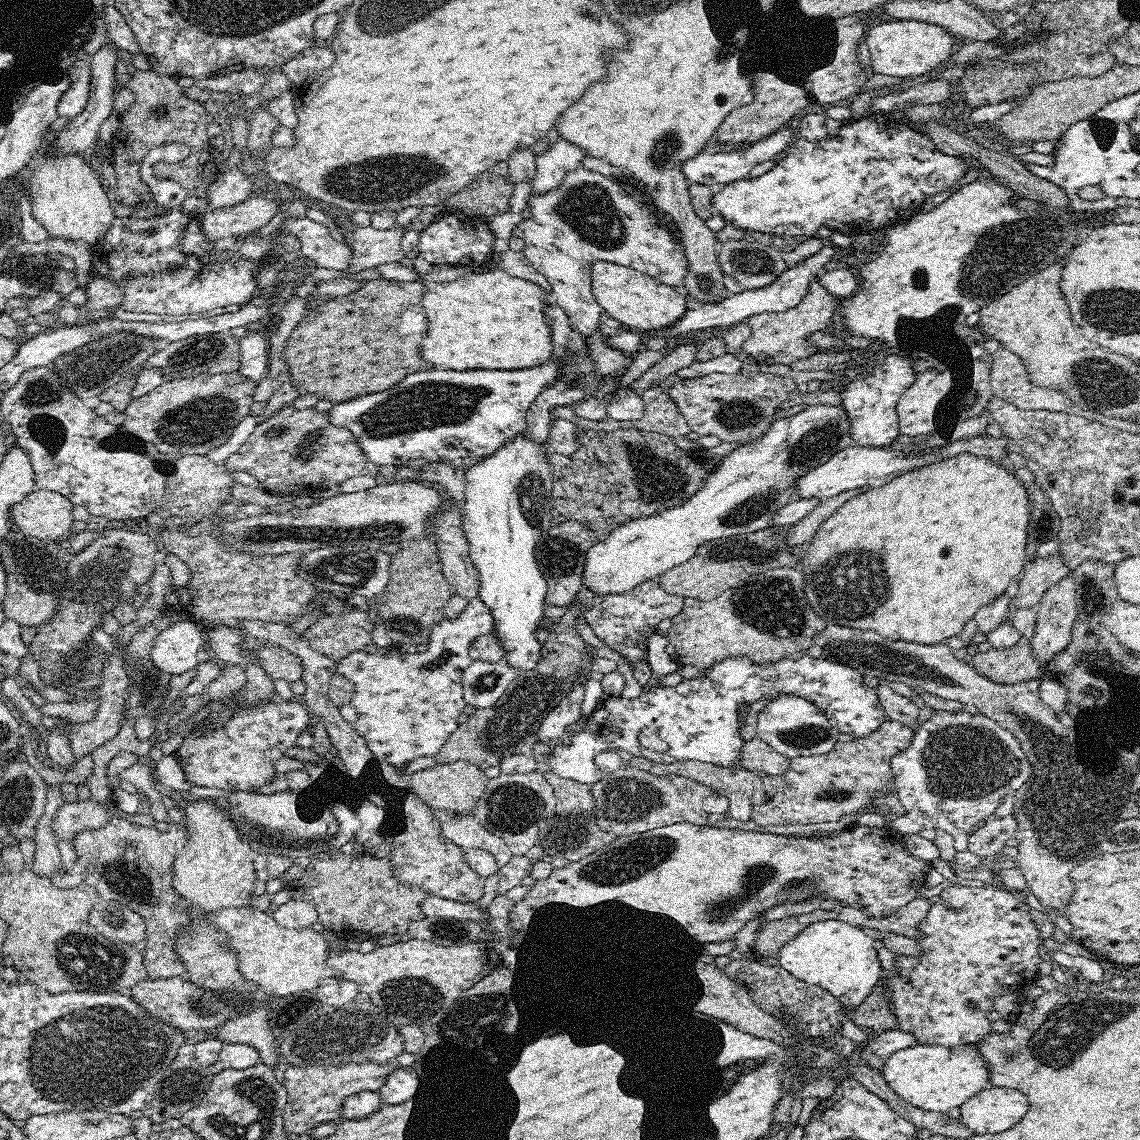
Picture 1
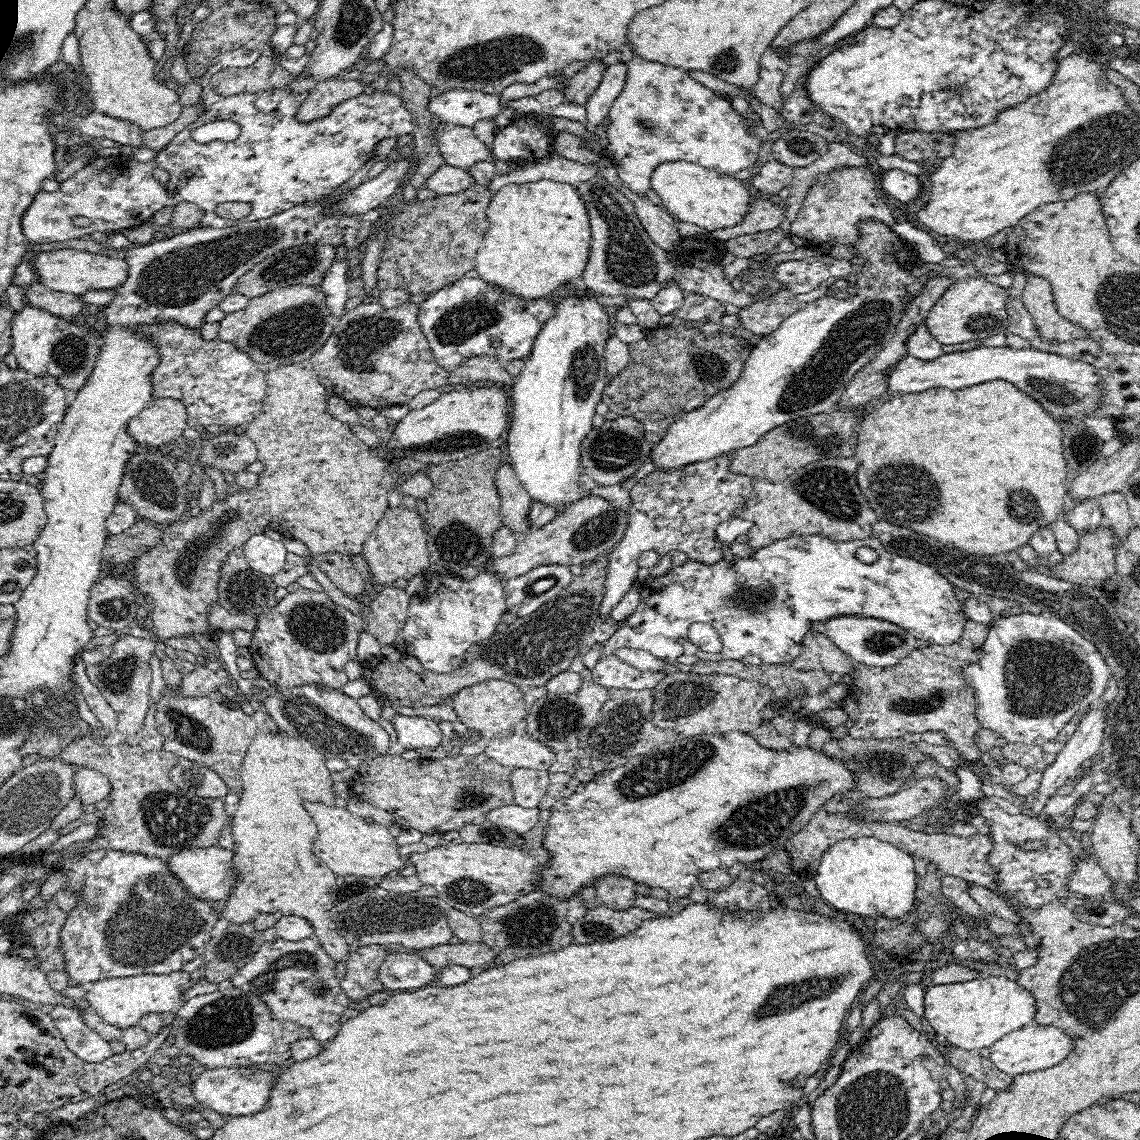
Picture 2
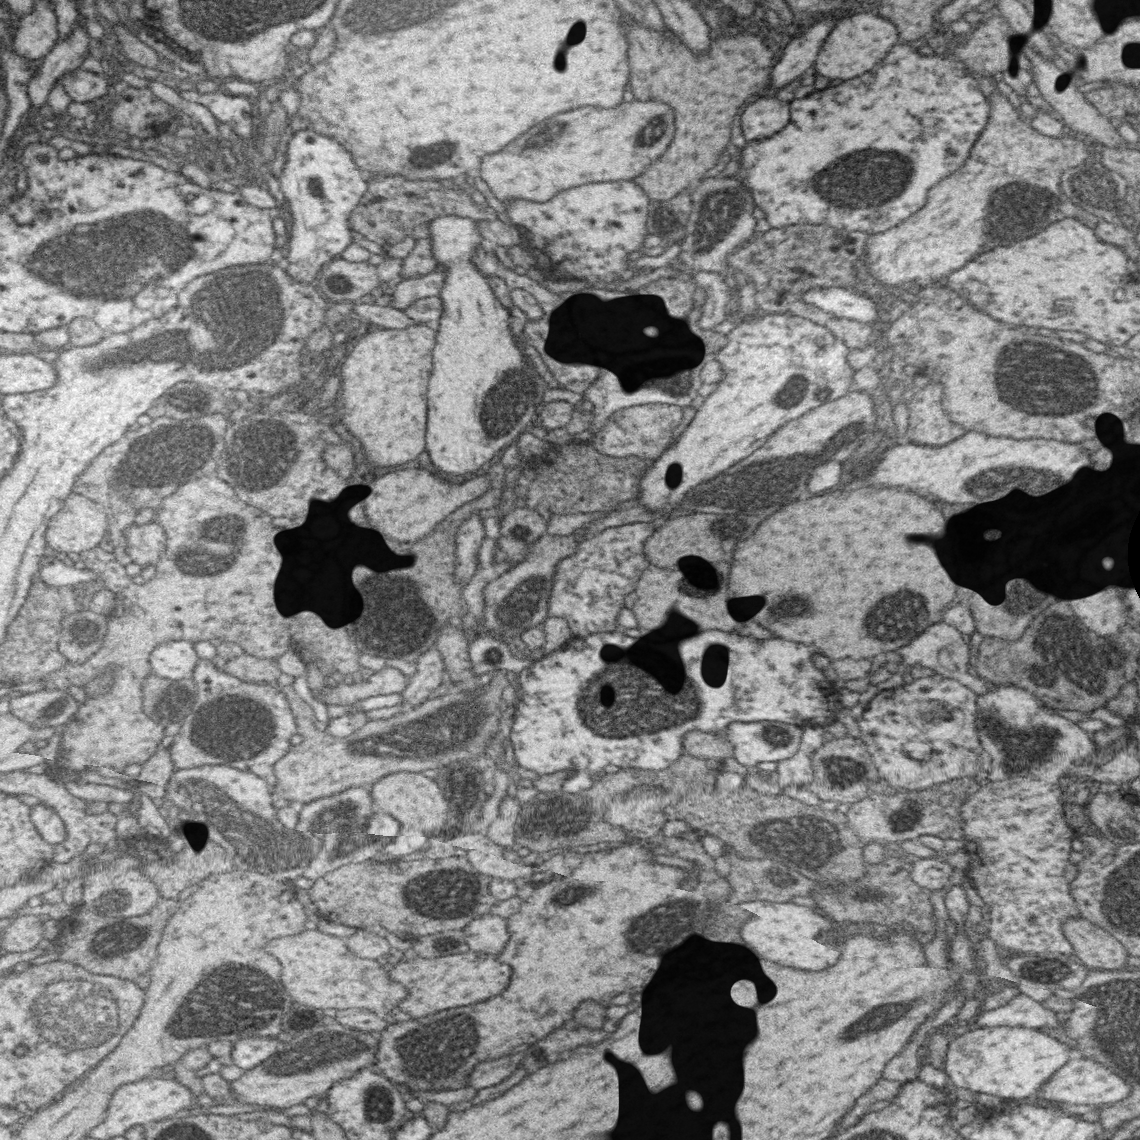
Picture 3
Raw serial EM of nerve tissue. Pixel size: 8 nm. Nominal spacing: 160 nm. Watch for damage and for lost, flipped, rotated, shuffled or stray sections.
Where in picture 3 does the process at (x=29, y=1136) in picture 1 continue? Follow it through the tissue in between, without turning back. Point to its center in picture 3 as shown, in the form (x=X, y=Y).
(x=152, y=1099)

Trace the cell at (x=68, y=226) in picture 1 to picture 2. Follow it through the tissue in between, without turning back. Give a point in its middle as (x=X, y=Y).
(x=120, y=76)

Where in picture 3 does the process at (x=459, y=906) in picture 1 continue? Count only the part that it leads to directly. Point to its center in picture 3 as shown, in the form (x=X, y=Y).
(x=489, y=934)

